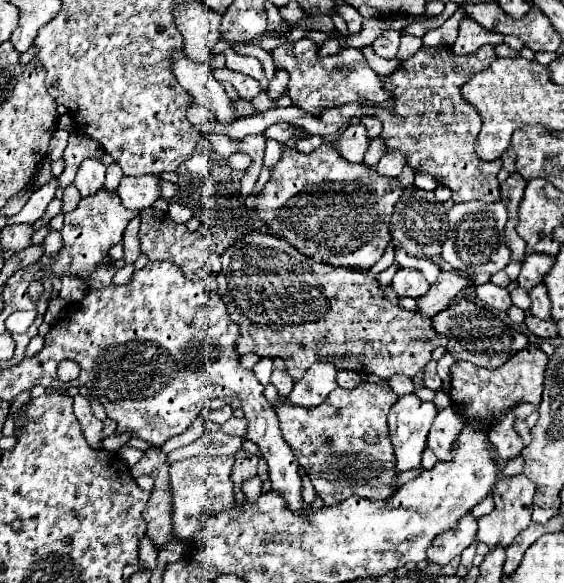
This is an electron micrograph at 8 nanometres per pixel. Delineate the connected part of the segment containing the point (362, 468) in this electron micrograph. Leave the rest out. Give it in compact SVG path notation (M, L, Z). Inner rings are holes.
M360 383L354 389L336 387L320 407L304 409L292 403L278 405L280 429L298 463L308 471L312 485L324 505L332 499L362 495L366 499L388 499L399 488L396 460L389 438L386 415L396 403L388 385ZM336 461L336 463L334 463Z

